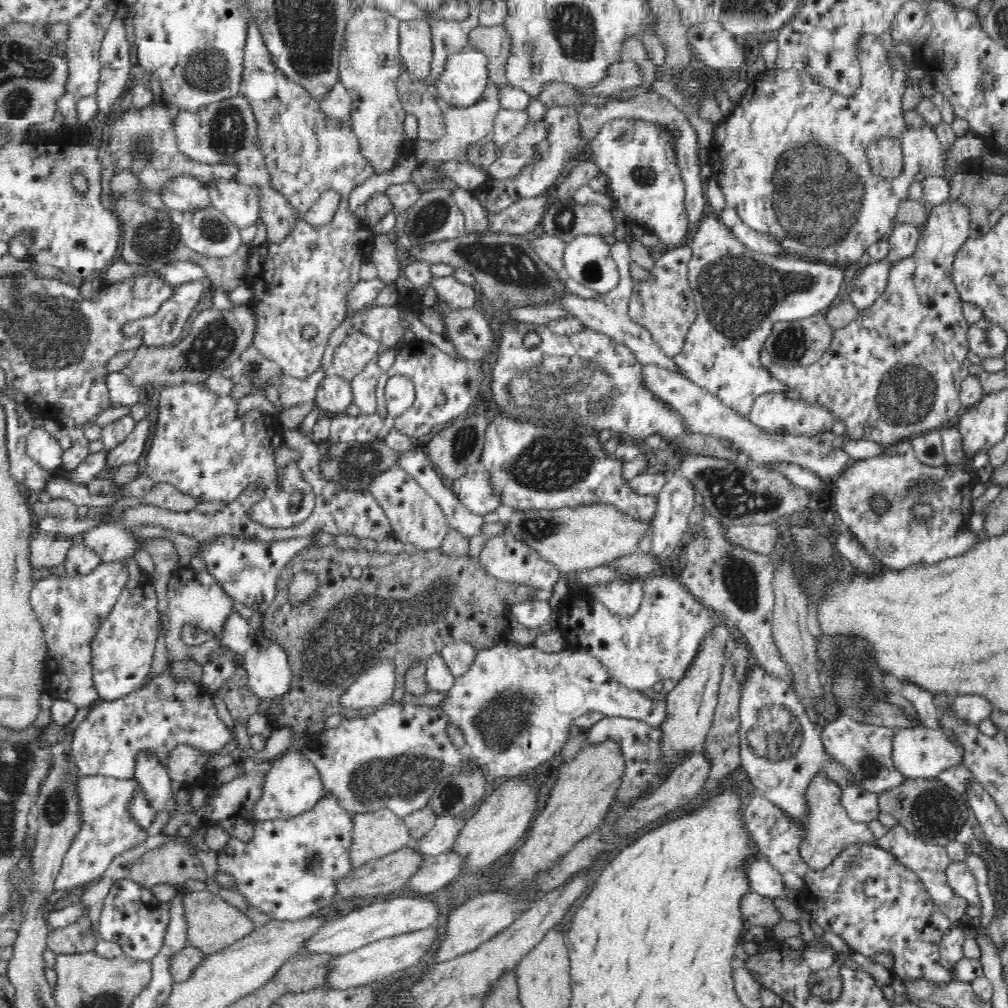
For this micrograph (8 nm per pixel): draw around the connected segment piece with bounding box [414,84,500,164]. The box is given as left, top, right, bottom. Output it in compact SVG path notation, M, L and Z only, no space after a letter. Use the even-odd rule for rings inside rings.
M491 84L487 86L485 93L482 94L480 102L476 102L474 106L444 110L444 117L446 117L446 138L440 140L440 142L430 142L430 140L417 138L415 140L414 158L420 164L426 159L448 162L454 160L458 162L469 144L474 143L482 146L493 140L494 115L498 109L500 108L497 99L497 89L496 86Z

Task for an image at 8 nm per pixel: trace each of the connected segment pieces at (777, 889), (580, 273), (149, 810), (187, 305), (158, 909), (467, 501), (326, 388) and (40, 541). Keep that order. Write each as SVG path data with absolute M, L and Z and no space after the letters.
M764 856L758 858L749 868L751 886L755 894L770 898L772 900L782 900L787 898L786 886L782 876L770 867Z
M578 236L567 243L564 263L571 278L594 290L606 294L620 284L617 262L610 255L611 245L602 237Z
M134 778L130 779L133 779L134 788L130 791L124 805L125 816L140 832L147 832L158 820L159 810L150 801L144 785Z
M194 281L174 287L171 295L153 315L125 325L124 334L140 338L141 344L147 349L164 349L166 346L170 347L171 344L182 338L184 326L186 326L192 310L198 304L199 298L202 295L203 285L205 285L203 281Z
M125 878L114 883L104 902L99 938L117 944L122 954L133 959L148 960L160 948L168 922L168 905L154 898L136 882Z
M472 470L467 474L454 478L450 485L453 495L458 499L458 505L476 515L483 517L495 511L500 502L492 496L485 476Z
M329 373L316 387L315 403L323 414L345 414L352 402L349 381L334 373Z
M34 530L29 538L29 561L32 567L47 569L64 563L73 546L71 538L57 538Z

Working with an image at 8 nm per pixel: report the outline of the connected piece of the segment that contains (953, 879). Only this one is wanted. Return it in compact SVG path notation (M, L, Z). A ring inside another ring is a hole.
M952 860L947 867L947 878L956 894L965 898L972 908L981 908L982 900L978 894L976 876L972 874L968 862Z

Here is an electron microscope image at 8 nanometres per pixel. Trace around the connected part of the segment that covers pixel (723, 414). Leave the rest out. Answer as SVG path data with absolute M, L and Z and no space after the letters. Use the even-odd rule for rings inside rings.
M656 364L644 366L647 384L662 399L666 399L672 404L675 410L685 415L686 423L689 424L691 432L710 437L718 437L726 440L732 440L734 444L746 450L760 461L796 461L803 467L806 467L818 473L821 477L830 476L838 478L856 460L852 460L852 455L837 443L824 442L819 443L815 437L793 434L792 432L767 432L756 426L749 417L739 415L734 410L722 405L722 402L711 394L706 388L697 386L694 382L687 380L672 368L665 368Z

